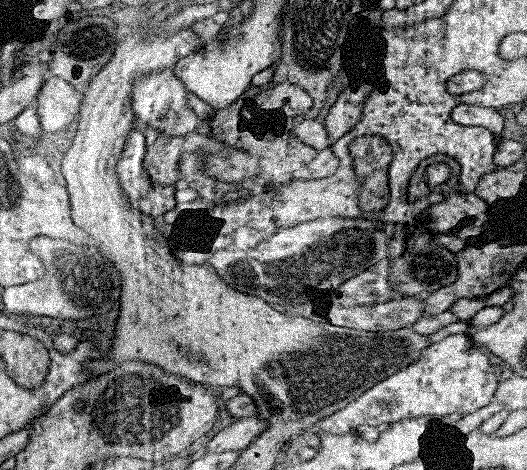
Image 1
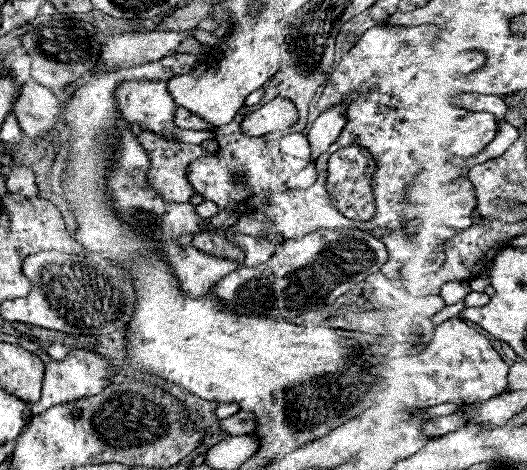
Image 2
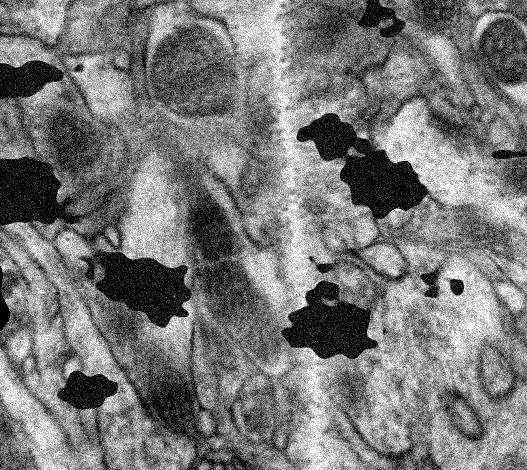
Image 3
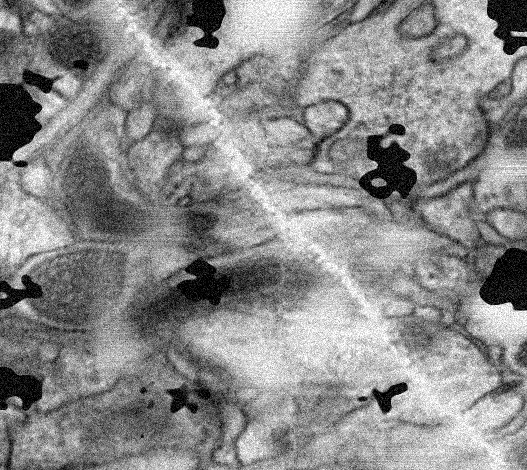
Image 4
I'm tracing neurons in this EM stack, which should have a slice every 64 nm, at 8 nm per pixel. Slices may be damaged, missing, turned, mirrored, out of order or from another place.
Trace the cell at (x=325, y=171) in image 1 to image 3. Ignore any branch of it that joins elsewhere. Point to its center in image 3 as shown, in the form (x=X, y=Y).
(x=333, y=243)

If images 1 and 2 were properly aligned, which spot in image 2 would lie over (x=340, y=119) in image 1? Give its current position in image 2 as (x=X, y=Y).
(x=325, y=133)

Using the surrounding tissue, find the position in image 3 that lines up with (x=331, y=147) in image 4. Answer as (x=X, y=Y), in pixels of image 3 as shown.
(x=350, y=263)

